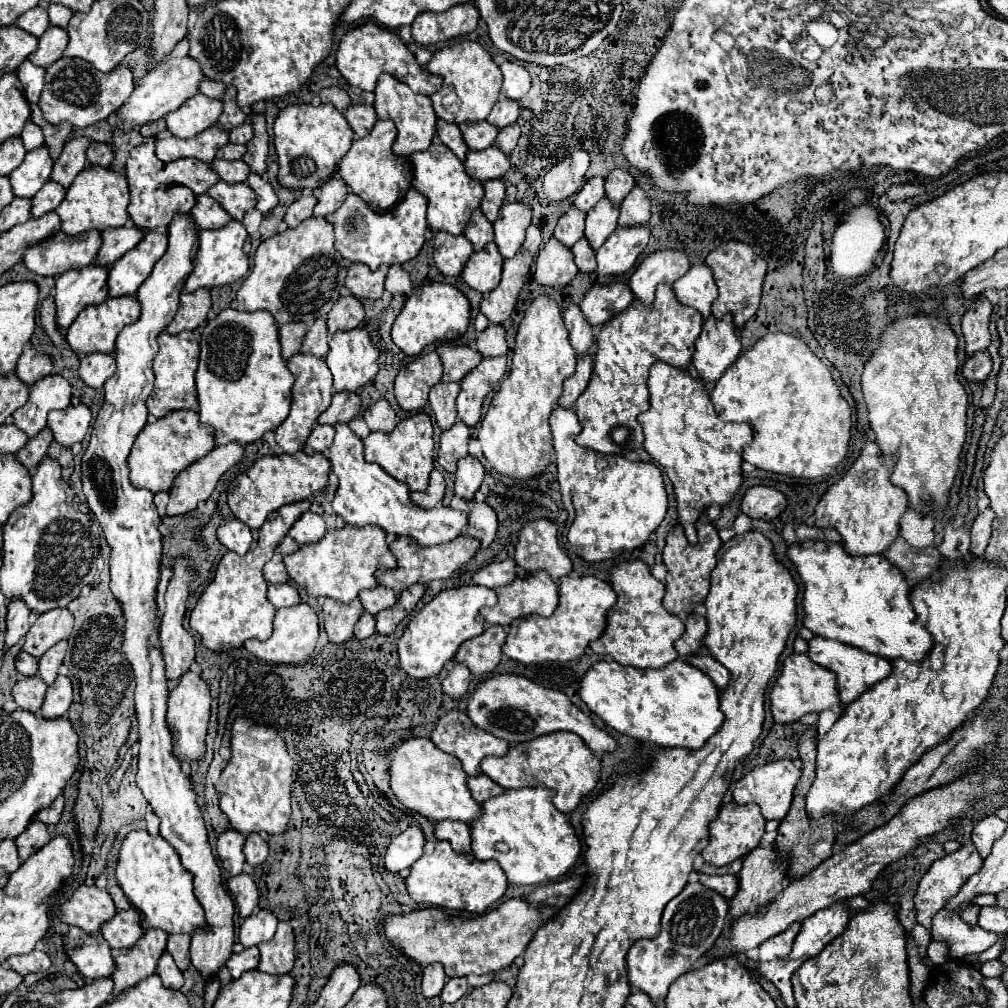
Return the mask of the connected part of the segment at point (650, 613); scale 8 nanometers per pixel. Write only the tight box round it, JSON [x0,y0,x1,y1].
[589,561,685,667]

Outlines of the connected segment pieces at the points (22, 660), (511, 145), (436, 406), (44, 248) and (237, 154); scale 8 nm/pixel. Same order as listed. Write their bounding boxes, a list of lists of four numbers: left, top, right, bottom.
[[17,651,39,677],[495,123,521,155],[429,383,459,431],[23,229,101,275],[217,145,247,161]]

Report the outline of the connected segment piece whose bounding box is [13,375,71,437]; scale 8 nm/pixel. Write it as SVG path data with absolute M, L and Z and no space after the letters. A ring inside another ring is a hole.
M47 375L31 385L29 401L13 415L13 423L35 437L47 425L47 413L71 403L71 383L63 375Z

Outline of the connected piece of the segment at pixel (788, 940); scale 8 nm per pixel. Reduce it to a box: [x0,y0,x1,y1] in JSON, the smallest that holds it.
[759,923,801,961]

